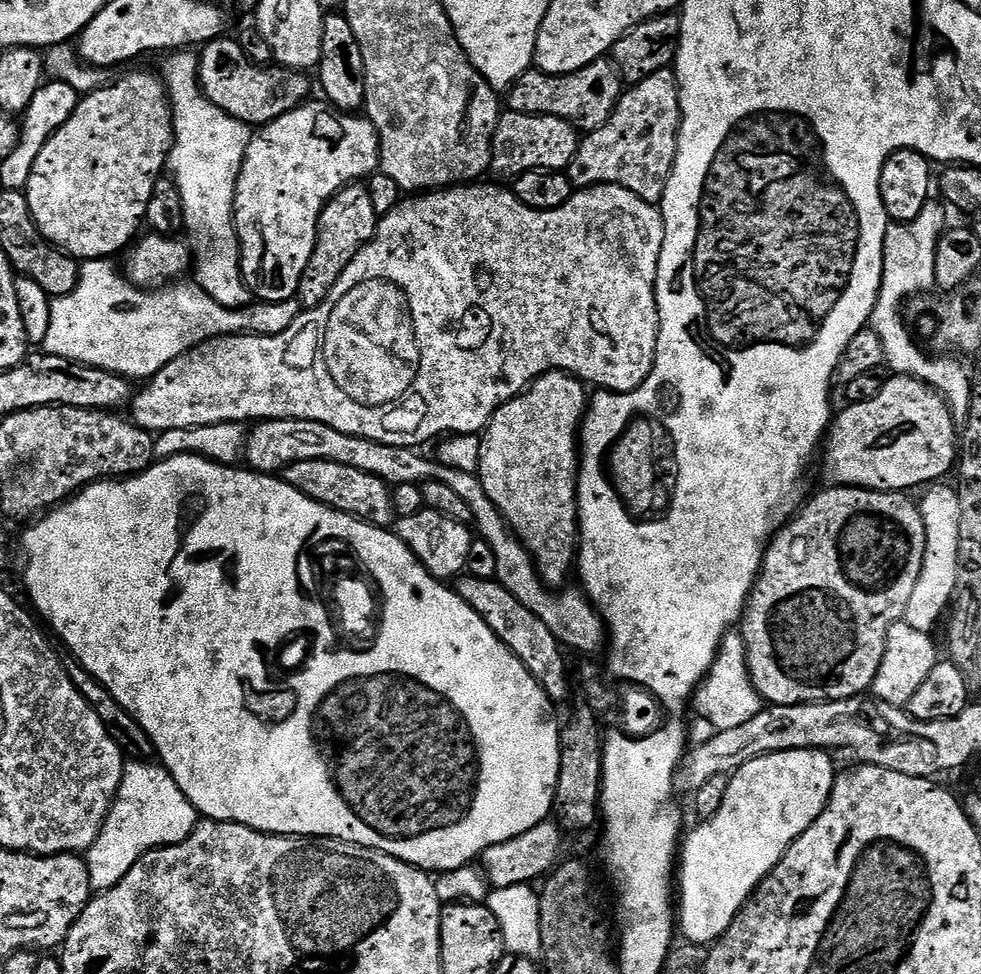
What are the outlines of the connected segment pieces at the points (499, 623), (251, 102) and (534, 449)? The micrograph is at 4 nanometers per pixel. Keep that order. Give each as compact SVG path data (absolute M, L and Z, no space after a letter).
M464 574L455 581L454 591L462 598L462 602L466 602L466 606L475 610L482 622L486 622L486 626L490 626L490 630L494 630L498 639L520 659L522 666L530 670L530 674L553 702L567 698L568 668L564 665L565 653L560 641L550 634L550 630L546 630L546 625L535 614L530 614L530 610L518 602L518 598L514 598L514 594L510 594L510 590L506 590L506 586L496 579L474 578Z
M217 38L209 40L199 49L200 88L204 97L218 110L226 110L234 118L249 126L263 126L282 118L290 110L300 107L313 95L314 84L305 73L292 68L269 66L256 68L242 54L240 43L234 38Z
M566 372L537 376L531 386L492 415L480 441L482 486L528 549L541 580L553 590L565 583L578 556L578 437L590 403L584 391L585 385Z

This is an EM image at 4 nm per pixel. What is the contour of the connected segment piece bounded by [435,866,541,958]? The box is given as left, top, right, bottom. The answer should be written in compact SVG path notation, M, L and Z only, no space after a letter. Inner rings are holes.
M476 866L441 872L435 877L435 882L441 905L461 902L483 904L486 901L488 908L499 922L504 949L509 955L530 958L541 955L540 900L537 891L531 885L519 884L493 889L490 892L490 885L485 880L483 871ZM488 892L491 894L489 898Z

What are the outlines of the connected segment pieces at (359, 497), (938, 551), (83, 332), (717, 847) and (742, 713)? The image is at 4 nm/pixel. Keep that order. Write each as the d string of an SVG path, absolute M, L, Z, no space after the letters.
M307 460L294 462L283 469L282 478L294 486L294 490L306 494L314 502L333 508L335 512L344 512L355 520L365 520L376 528L393 527L392 488L382 478L366 474L366 470L354 470L354 466L342 466L329 460Z
M948 482L933 483L925 492L928 493L922 498L919 497L918 503L922 514L922 526L926 526L926 554L922 562L922 574L918 574L918 583L914 586L914 594L910 594L910 602L906 605L903 621L916 630L931 633L932 627L939 622L940 615L942 620L945 613L949 611L954 586L958 582L958 518L960 517L958 498L960 494L953 485L951 488Z
M111 259L102 260L85 260L80 264L80 277L78 278L78 286L74 286L74 290L70 290L70 294L58 296L52 300L52 309L50 310L50 330L46 333L46 338L42 345L43 351L50 356L58 358L70 358L74 362L82 362L86 366L94 366L101 368L107 372L113 372L119 376L128 377L129 381L140 382L147 381L149 378L156 376L158 370L162 370L170 362L174 362L174 358L178 358L182 353L188 352L203 340L210 340L213 336L238 336L247 334L250 336L277 336L282 334L282 330L286 330L290 326L290 322L294 322L294 318L298 318L302 311L302 305L299 299L293 298L286 302L274 302L273 304L265 304L263 302L253 302L246 308L227 308L218 302L214 302L214 298L210 298L210 294L206 294L200 285L195 282L172 282L167 286L157 286L151 290L139 288L137 284L133 284L127 276L123 275L119 267L112 265Z
M795 748L746 762L732 773L718 814L683 837L678 852L678 928L690 943L715 944L788 847L822 814L838 775L828 756L818 748Z
M729 630L724 635L720 649L716 651L716 661L694 693L694 708L695 704L697 714L708 720L709 729L718 732L743 726L750 722L750 718L758 718L758 714L766 707L766 701L760 697L750 678L743 631Z

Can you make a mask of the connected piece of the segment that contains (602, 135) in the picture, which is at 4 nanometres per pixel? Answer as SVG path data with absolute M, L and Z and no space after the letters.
M663 68L631 85L607 122L581 139L576 157L566 169L572 187L579 190L595 184L617 184L647 204L659 205L676 161L679 137L680 87L675 71Z

